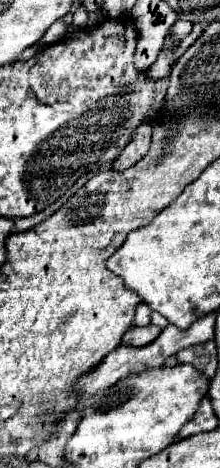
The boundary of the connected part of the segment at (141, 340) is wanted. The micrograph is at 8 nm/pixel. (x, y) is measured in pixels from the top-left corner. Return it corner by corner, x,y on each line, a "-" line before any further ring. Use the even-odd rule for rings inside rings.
150,324
150,326
144,326
144,328
138,328
138,326
132,326
124,336
122,336
122,344
124,346
146,346
150,342
154,342
160,334
160,328

